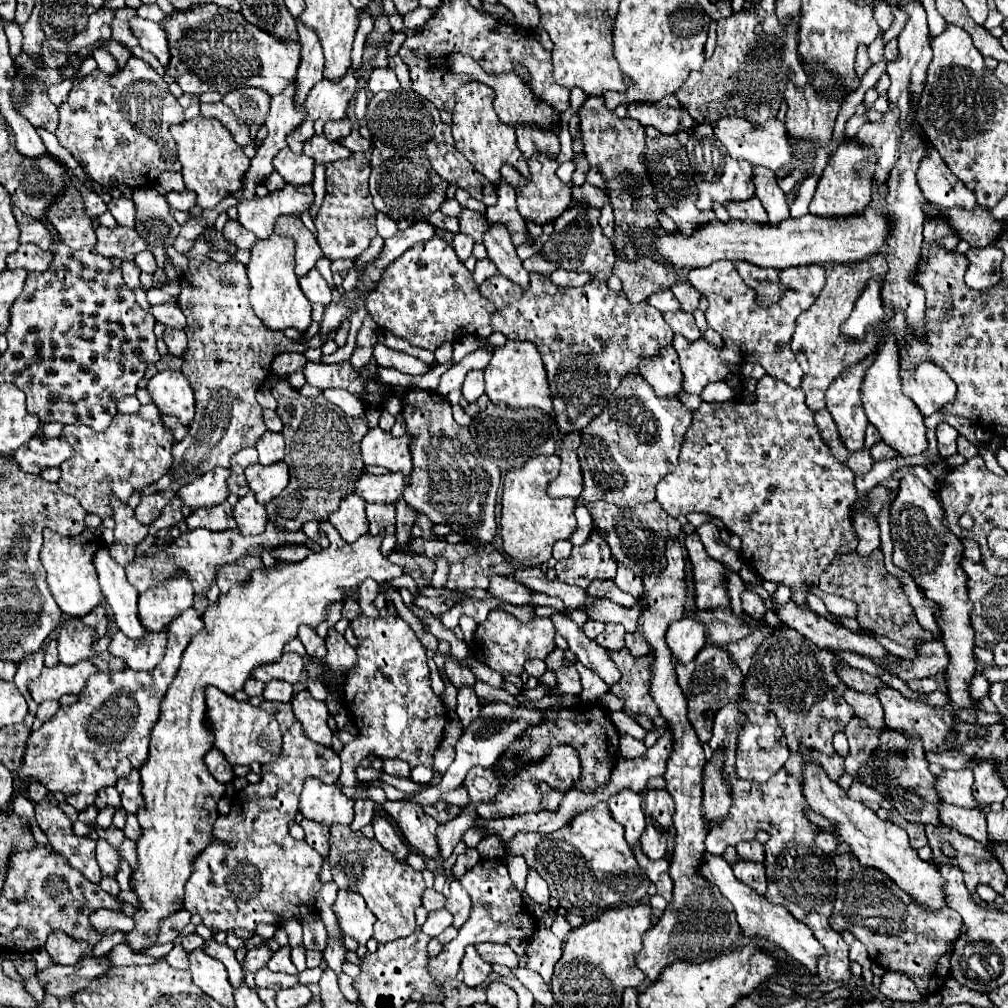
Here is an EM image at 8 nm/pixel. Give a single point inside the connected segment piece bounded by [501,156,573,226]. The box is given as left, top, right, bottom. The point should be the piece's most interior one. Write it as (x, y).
(541, 199)

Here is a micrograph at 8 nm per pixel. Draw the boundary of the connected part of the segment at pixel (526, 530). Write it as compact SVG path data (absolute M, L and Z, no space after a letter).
M541 456L525 462L517 470L509 470L503 478L503 514L501 514L501 536L503 550L523 566L539 566L551 558L551 548L557 540L565 540L577 530L577 520L573 518L573 498L549 498L547 486L557 478L561 468L561 458Z

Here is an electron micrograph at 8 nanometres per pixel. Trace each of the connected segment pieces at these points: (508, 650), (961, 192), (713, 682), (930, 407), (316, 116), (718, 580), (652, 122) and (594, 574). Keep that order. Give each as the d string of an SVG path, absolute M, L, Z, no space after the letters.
M503 608L491 610L487 620L477 626L473 636L473 656L487 664L491 670L499 674L523 674L523 664L531 658L541 658L555 648L553 642L555 628L549 618L533 618L533 622L517 622L511 612Z
M929 146L929 158L921 162L917 172L919 188L929 202L935 202L943 208L949 206L963 206L973 210L977 206L975 194L965 188L965 184L941 162L941 156L933 146Z
M707 644L693 662L689 664L677 664L677 682L687 698L689 704L689 720L699 736L701 742L709 742L711 738L711 728L713 722L705 718L707 710L717 712L721 706L725 704L735 704L739 702L739 694L741 694L741 686L743 686L745 676L733 668L733 664L729 662L729 652L725 648Z
M925 360L913 370L901 368L901 388L917 404L923 416L937 412L945 402L955 398L957 386L951 382L949 374L941 366Z
M353 56L353 68L351 72L339 82L327 82L325 78L321 82L317 82L309 96L307 96L307 112L313 120L341 120L345 118L345 110L351 102L351 98L357 94L357 80L353 76L353 70L361 66L361 58Z
M695 532L685 536L685 548L689 552L689 560L693 566L695 606L701 610L729 606L729 598L725 594L725 568L723 568L723 564L713 560L705 552L705 546Z
M664 96L660 102L633 102L627 108L627 118L639 120L643 126L655 126L663 134L675 134L693 124L687 110L677 102L675 96Z
M597 532L589 536L589 542L585 542L585 546L573 548L571 556L563 562L557 562L555 566L559 580L567 584L575 584L583 590L595 578L613 578L615 570L617 564L611 558L609 546L601 536L597 536Z

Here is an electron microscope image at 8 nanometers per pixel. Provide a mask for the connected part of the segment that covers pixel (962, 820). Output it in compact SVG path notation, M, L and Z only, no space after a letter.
M939 802L939 820L941 824L955 828L957 832L987 844L987 824L983 810L965 810L963 806L949 806L947 802Z

